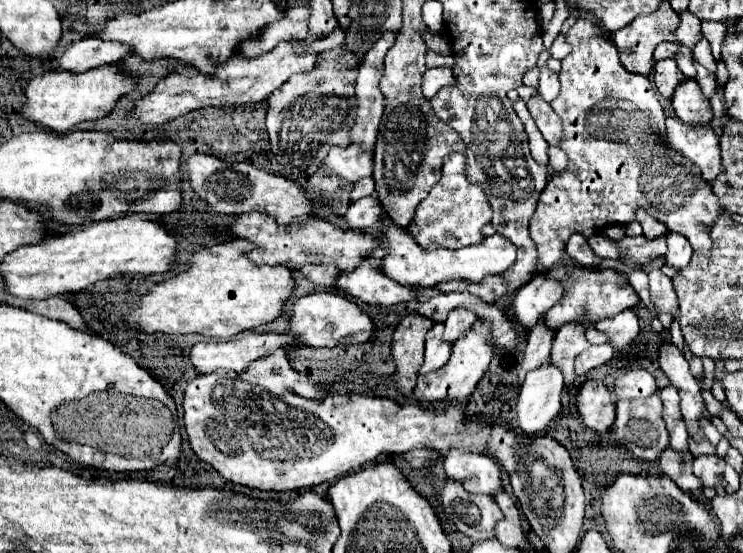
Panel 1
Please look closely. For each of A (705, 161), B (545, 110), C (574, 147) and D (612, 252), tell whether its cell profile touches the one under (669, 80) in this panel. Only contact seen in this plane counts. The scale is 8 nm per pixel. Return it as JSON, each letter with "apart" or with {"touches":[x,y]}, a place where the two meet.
{"A":"apart","B":"apart","C":{"touches":[655,88]},"D":"apart"}

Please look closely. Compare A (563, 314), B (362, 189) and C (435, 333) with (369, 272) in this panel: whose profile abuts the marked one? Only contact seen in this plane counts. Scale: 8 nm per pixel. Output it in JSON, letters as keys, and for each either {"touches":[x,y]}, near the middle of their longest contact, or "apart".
{"A":"apart","B":"apart","C":"apart"}

